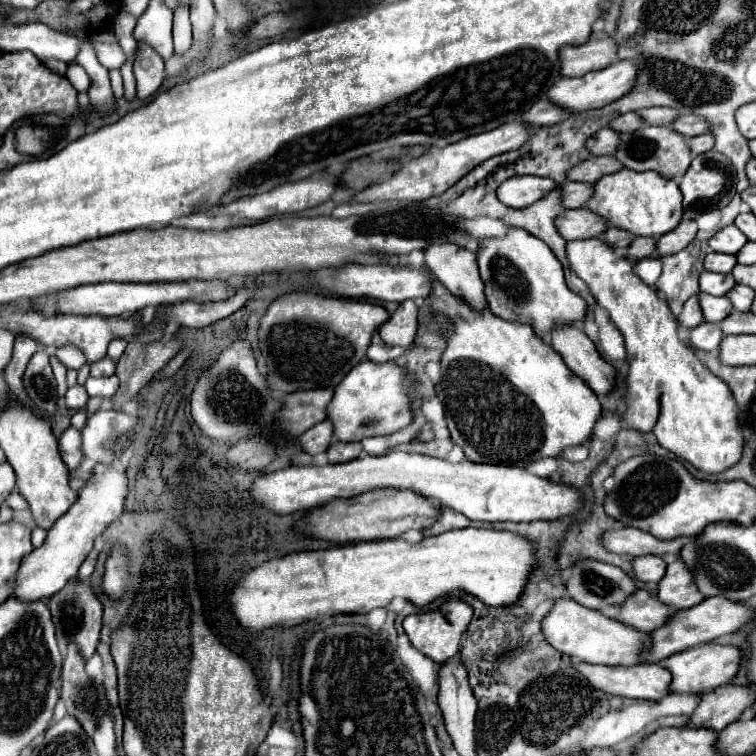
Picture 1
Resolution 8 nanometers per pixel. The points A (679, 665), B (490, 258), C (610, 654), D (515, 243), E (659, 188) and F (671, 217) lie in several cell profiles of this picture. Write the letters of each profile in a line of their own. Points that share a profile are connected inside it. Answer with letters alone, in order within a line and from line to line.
A
B D
C
E F

